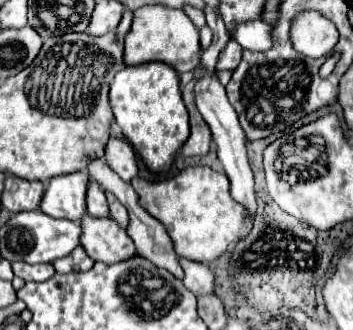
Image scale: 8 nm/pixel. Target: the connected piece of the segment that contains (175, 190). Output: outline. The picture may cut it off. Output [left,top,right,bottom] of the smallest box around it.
[132,168,252,262]

